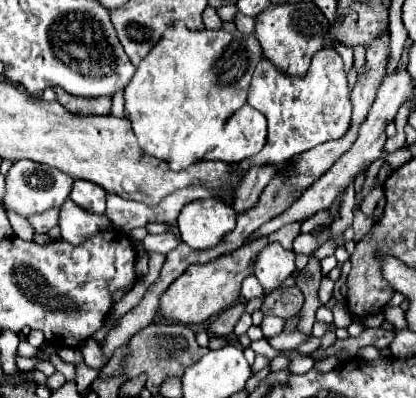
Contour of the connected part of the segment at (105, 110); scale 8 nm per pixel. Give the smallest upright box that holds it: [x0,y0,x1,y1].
[53,88,111,116]

